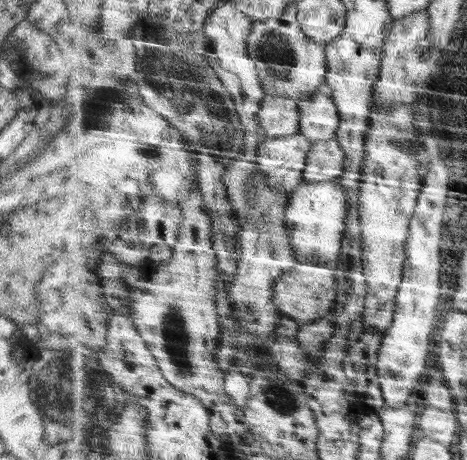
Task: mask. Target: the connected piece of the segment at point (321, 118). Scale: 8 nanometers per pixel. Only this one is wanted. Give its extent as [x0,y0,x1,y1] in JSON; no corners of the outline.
[299,92,343,142]

